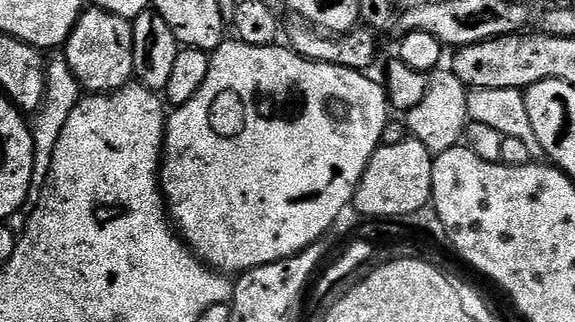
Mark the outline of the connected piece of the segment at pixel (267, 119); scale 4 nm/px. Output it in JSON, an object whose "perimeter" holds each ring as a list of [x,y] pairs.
{"perimeter":[[[225,39],[219,49],[213,49],[210,56],[210,71],[206,83],[198,87],[198,95],[185,105],[173,108],[164,130],[164,152],[160,167],[160,192],[164,195],[166,208],[183,242],[206,265],[225,275],[239,275],[266,263],[278,263],[290,255],[302,252],[306,247],[317,244],[320,237],[340,217],[344,208],[353,204],[356,188],[362,175],[384,139],[384,128],[390,120],[390,106],[385,86],[371,81],[367,72],[348,69],[345,66],[327,65],[322,61],[310,61],[299,55],[293,56],[292,73],[280,73],[287,59],[287,48],[273,47],[259,49],[235,39]]]}

